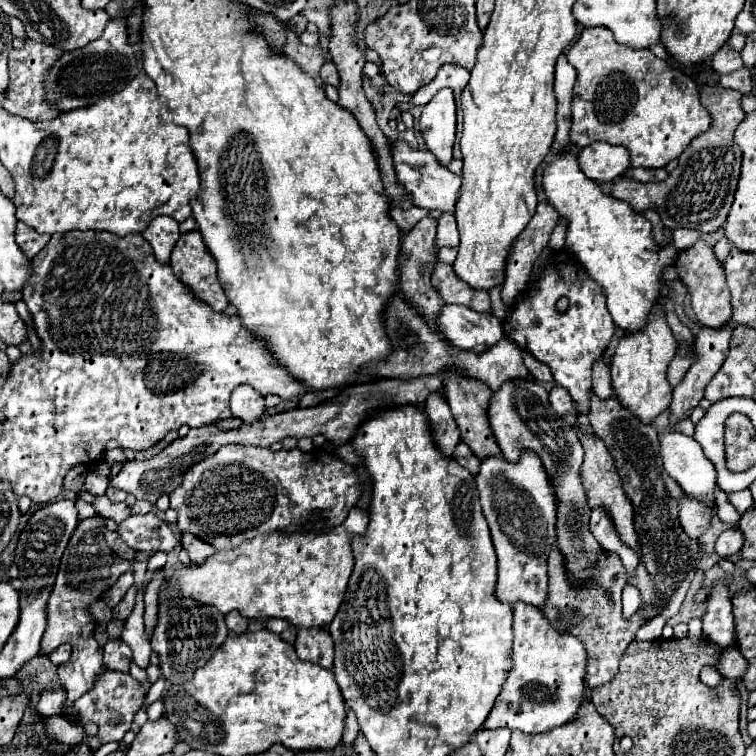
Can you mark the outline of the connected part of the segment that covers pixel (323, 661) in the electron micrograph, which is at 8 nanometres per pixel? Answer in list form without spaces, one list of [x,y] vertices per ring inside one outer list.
[[[300,629],[294,647],[302,661],[310,661],[320,667],[332,669],[334,643],[326,629]]]

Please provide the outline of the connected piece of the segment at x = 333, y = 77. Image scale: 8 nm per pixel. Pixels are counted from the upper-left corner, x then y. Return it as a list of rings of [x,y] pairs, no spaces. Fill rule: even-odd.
[[[330,59],[322,65],[322,69],[320,69],[320,77],[322,77],[324,83],[338,87],[338,71],[336,71],[336,67],[334,67],[334,63],[332,63]]]

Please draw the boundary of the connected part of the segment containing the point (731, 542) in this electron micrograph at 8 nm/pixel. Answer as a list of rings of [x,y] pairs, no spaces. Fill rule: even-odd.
[[[728,529],[716,541],[716,555],[722,559],[728,559],[742,549],[742,543],[744,543],[742,533],[738,529]]]

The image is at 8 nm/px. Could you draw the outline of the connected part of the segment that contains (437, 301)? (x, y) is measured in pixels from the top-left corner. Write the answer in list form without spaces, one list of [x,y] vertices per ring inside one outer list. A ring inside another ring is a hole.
[[[424,217],[410,231],[404,233],[398,267],[400,267],[400,293],[404,295],[404,299],[408,299],[408,303],[412,303],[412,307],[416,307],[416,311],[420,311],[422,319],[428,321],[428,327],[440,335],[440,331],[436,329],[436,315],[442,311],[444,301],[442,301],[438,289],[432,285],[432,271],[438,263],[436,227],[438,227],[436,219]]]

